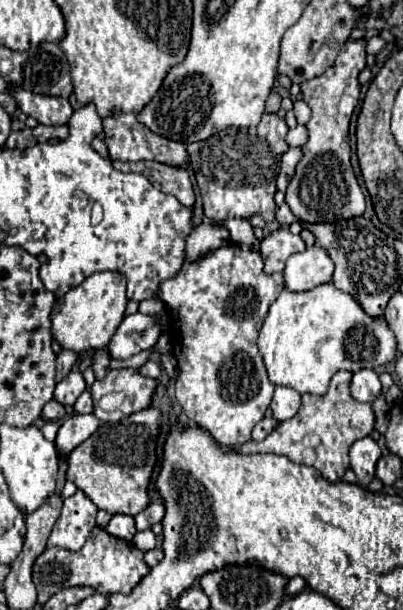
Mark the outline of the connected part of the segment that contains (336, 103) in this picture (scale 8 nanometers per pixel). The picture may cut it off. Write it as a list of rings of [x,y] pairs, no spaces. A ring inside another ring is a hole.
[[[349,40],[341,48],[331,68],[327,68],[321,76],[301,84],[303,100],[313,110],[313,116],[307,122],[309,140],[301,146],[303,158],[299,160],[293,180],[287,186],[285,202],[303,224],[333,224],[339,220],[349,220],[353,216],[361,216],[365,212],[365,196],[355,178],[351,166],[351,148],[347,142],[349,122],[361,96],[361,84],[357,78],[363,68],[365,40]]]

